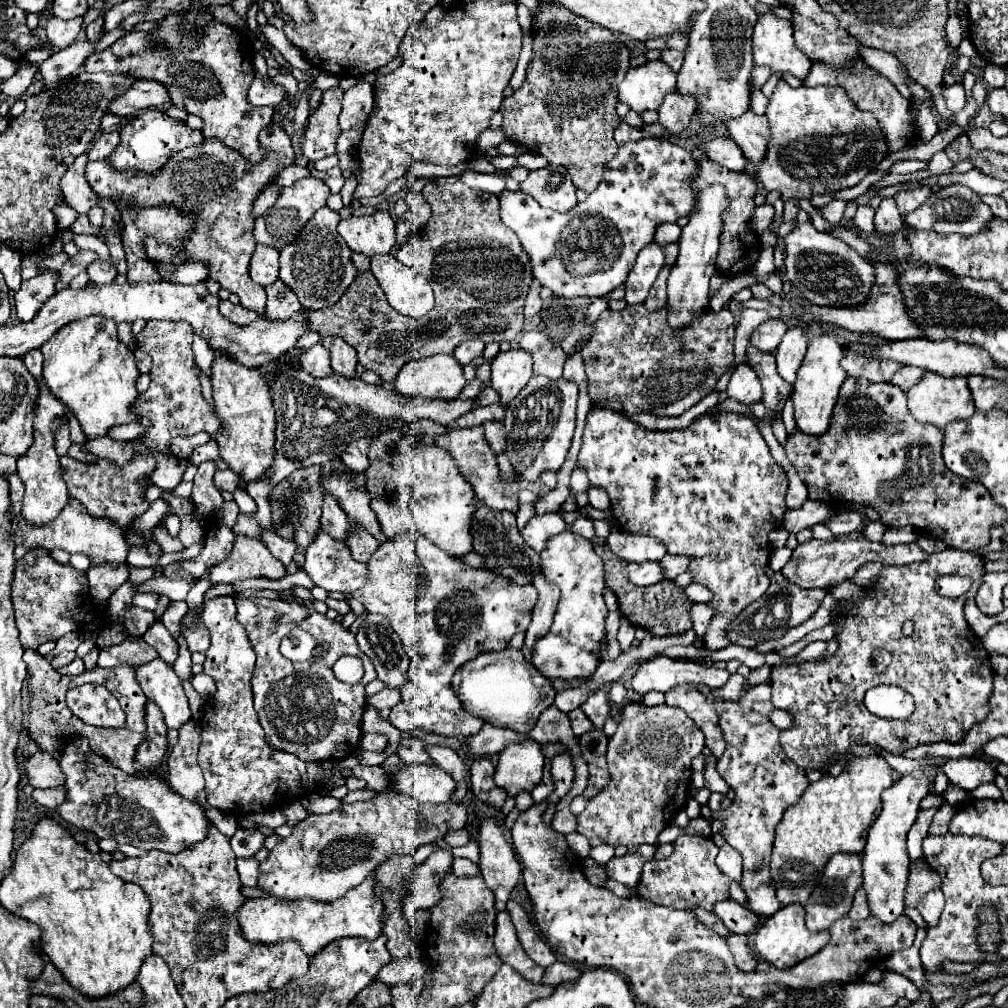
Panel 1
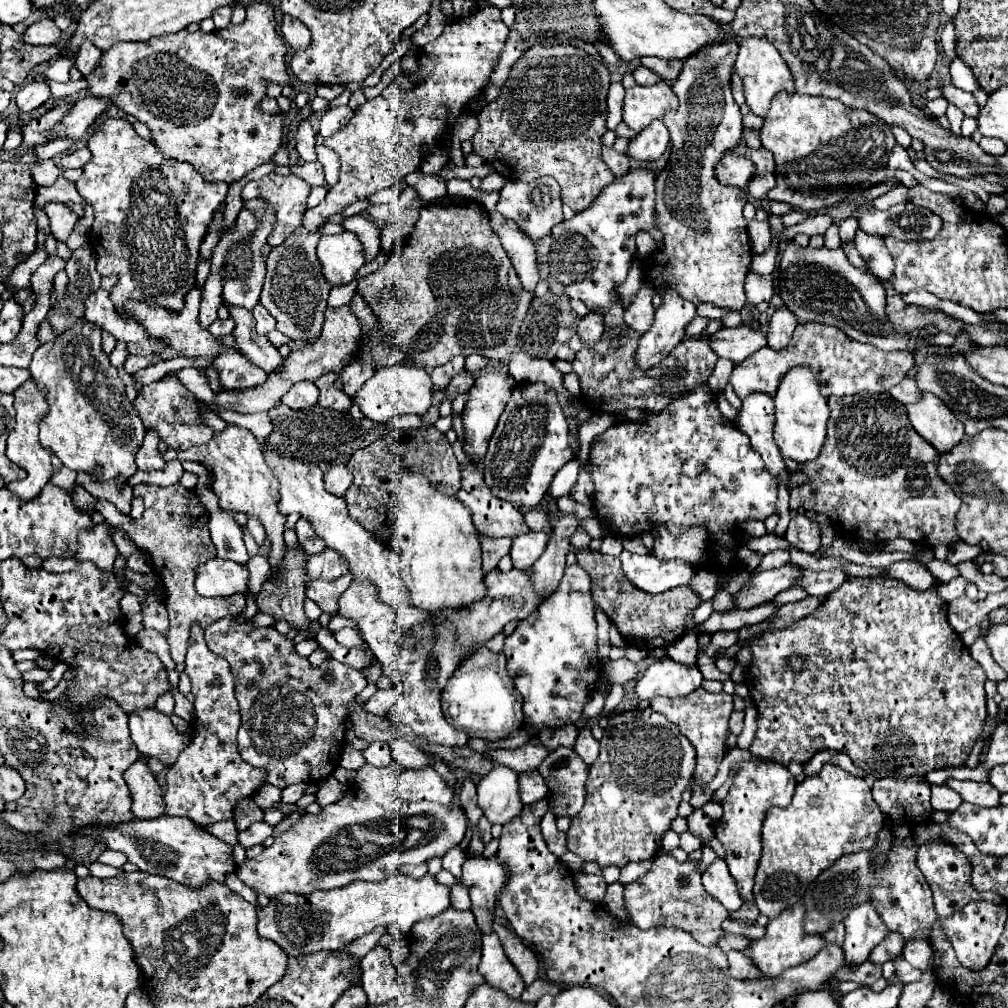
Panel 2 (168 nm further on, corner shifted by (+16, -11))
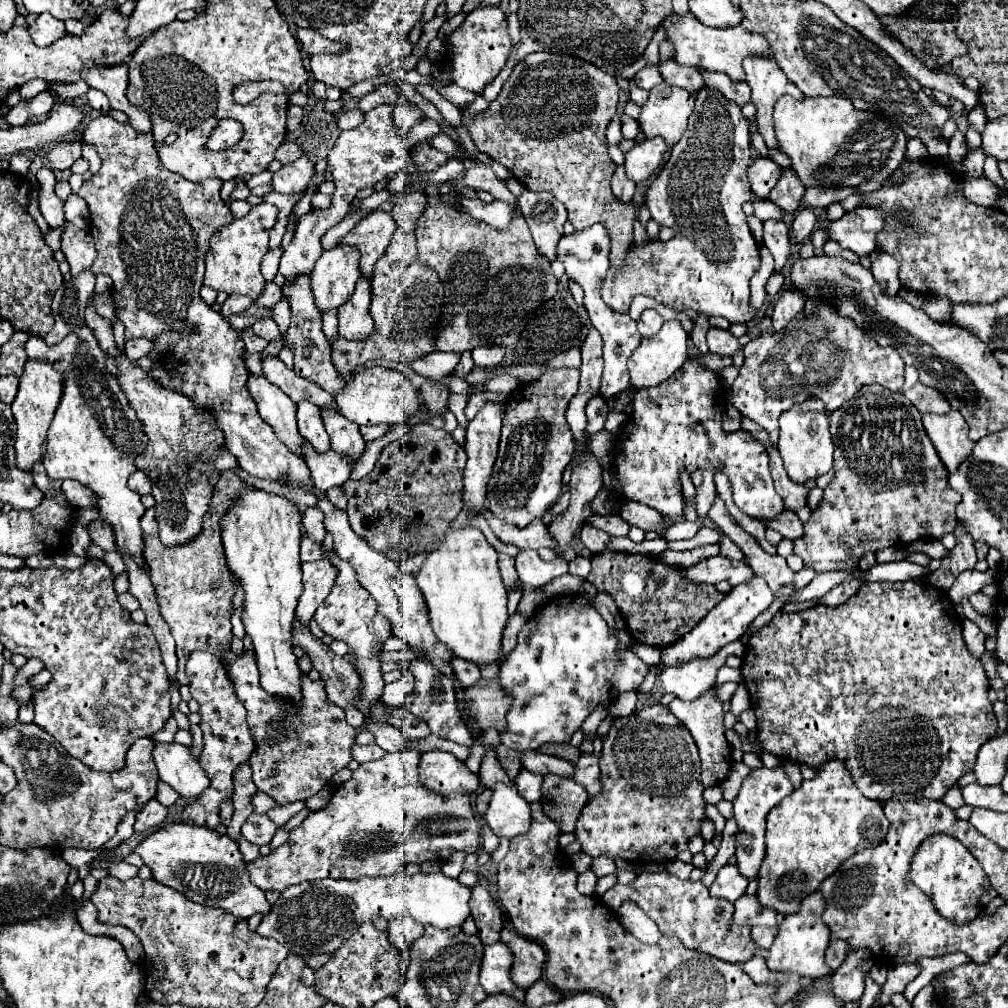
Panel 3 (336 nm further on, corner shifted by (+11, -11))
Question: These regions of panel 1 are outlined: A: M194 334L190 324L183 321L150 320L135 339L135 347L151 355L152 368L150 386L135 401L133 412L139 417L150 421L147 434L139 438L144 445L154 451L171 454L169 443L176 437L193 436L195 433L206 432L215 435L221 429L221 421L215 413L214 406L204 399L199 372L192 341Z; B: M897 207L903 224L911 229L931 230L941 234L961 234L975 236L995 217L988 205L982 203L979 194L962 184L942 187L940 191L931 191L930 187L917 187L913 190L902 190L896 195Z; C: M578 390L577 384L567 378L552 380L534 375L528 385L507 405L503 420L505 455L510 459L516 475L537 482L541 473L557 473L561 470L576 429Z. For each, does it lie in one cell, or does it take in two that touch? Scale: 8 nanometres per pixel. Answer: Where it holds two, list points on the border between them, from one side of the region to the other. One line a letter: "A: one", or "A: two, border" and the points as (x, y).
A: one
B: two, border (932, 191), (927, 199), (918, 207), (910, 212), (901, 214)
C: one

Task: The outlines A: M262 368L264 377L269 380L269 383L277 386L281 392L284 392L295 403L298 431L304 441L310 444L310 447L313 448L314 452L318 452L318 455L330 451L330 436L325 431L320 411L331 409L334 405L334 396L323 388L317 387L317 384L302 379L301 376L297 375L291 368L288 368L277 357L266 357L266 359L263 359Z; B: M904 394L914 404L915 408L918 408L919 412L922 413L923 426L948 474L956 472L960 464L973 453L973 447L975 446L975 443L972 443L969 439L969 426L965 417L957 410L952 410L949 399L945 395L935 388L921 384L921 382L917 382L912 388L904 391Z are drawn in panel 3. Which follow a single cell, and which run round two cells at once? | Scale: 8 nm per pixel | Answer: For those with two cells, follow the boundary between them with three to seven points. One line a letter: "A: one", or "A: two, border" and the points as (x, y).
A: two, border (296, 405), (299, 402), (308, 400), (321, 409)
B: two, border (951, 410), (943, 414), (922, 413)

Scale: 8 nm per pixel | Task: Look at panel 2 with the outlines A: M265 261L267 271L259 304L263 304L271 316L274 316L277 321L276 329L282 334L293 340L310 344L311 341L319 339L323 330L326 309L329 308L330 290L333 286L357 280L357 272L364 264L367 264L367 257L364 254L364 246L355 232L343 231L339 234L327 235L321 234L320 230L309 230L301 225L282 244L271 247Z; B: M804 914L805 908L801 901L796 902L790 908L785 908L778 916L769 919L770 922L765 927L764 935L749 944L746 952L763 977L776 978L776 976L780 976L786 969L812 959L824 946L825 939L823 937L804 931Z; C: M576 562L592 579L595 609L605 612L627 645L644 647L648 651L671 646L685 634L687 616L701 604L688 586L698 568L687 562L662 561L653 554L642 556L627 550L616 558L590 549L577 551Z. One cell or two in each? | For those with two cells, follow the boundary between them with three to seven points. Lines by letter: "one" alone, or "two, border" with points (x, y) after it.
A: two, border (321, 234), (315, 253), (323, 275), (332, 286)
B: one
C: two, border (619, 558), (620, 567), (627, 581), (649, 594), (658, 594), (680, 585), (687, 586)

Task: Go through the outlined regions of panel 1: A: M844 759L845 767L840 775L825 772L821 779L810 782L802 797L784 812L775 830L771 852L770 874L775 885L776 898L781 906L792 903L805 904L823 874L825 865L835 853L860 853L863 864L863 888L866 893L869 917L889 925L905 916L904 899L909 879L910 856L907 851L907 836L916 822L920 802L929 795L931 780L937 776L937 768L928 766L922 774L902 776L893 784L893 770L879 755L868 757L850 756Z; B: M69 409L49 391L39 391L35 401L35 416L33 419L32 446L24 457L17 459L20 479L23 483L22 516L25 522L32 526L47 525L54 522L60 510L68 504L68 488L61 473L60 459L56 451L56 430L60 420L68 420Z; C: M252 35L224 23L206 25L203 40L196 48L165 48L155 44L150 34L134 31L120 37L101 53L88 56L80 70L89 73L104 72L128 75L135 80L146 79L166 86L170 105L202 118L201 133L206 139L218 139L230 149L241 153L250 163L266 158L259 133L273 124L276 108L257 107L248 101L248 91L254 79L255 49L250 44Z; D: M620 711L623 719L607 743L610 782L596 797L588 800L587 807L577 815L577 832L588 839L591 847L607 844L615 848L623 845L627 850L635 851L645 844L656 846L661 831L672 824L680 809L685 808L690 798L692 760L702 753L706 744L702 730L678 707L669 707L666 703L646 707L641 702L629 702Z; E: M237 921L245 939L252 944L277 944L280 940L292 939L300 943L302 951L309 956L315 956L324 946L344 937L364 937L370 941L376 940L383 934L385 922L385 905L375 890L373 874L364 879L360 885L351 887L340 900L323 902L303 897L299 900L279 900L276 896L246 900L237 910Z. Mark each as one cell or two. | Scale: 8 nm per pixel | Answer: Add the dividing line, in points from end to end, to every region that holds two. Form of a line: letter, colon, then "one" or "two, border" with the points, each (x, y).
A: two, border (892, 783), (880, 794), (880, 811), (867, 830), (864, 848), (860, 853)
B: one
C: one
D: one
E: one

